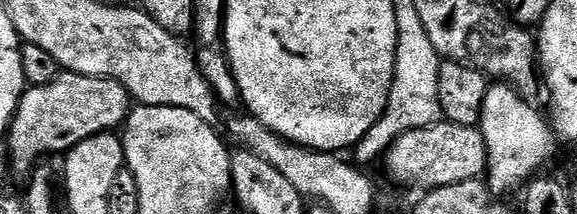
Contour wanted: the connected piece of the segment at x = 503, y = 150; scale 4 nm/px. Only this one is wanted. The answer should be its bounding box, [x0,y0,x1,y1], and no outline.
[480,82,554,194]

